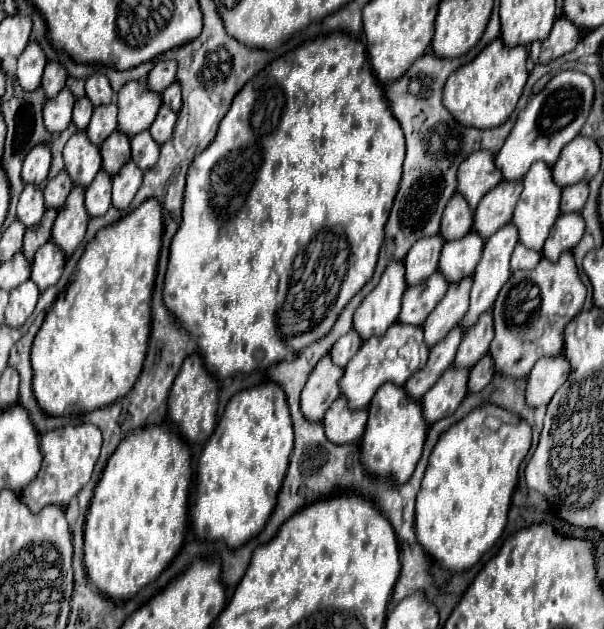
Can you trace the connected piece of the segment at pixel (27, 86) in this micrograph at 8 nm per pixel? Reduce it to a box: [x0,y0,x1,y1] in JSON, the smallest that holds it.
[18,42,46,90]

